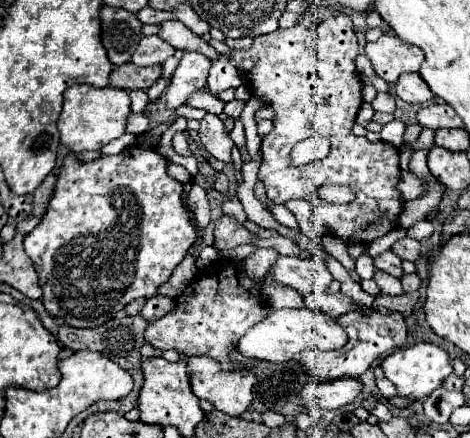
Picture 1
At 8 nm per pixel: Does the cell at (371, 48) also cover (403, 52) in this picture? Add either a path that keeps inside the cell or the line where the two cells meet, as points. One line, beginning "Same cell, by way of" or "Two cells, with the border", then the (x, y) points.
Same cell, by way of (387, 47)

